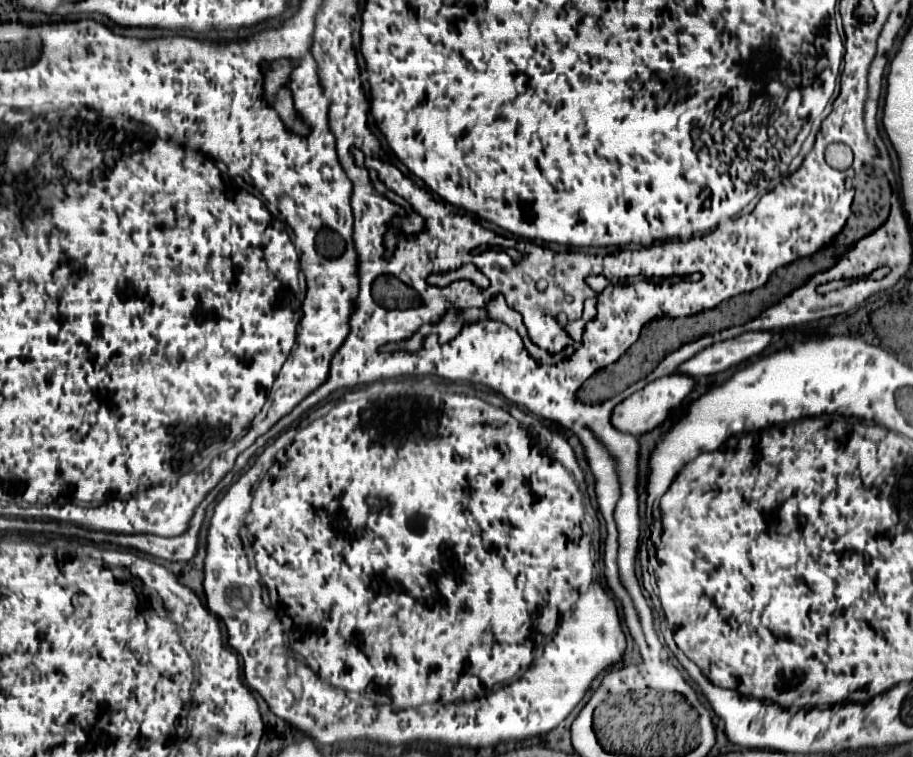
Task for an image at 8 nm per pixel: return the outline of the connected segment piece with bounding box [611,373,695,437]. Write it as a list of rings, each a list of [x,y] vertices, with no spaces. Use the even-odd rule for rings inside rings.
[[[669,375],[669,377],[661,377],[661,379],[655,379],[651,381],[649,385],[645,385],[641,391],[635,391],[633,395],[629,395],[627,399],[623,399],[615,409],[613,409],[613,415],[611,415],[611,423],[615,429],[623,431],[623,433],[629,433],[629,435],[643,435],[651,429],[655,429],[657,425],[661,425],[669,411],[673,407],[677,407],[693,389],[693,379],[689,379],[687,375]],[[665,403],[669,403],[669,409],[665,409]]]

